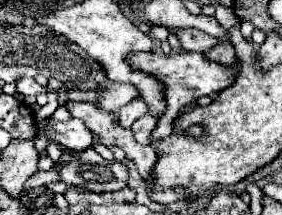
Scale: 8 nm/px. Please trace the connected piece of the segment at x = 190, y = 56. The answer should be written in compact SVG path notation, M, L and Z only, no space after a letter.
M135 52L133 56L127 56L131 68L141 68L141 72L149 72L157 80L163 82L163 96L167 110L158 120L156 127L151 132L150 138L159 140L169 136L173 130L172 124L179 110L183 110L187 104L191 104L195 98L217 94L223 88L233 84L233 66L223 66L217 62L207 62L203 54L193 54L193 52L179 52L179 54L153 54L153 52Z

